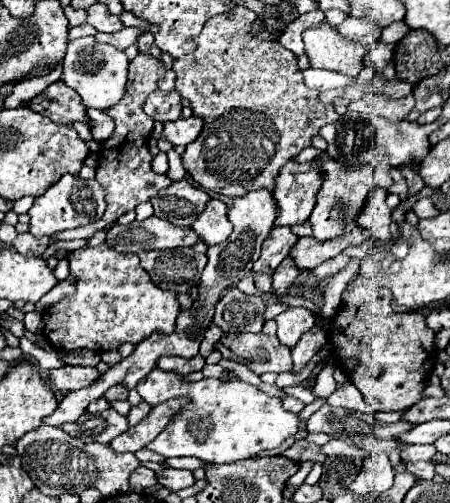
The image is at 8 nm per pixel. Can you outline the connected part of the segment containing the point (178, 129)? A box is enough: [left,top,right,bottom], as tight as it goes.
[162,115,202,147]

